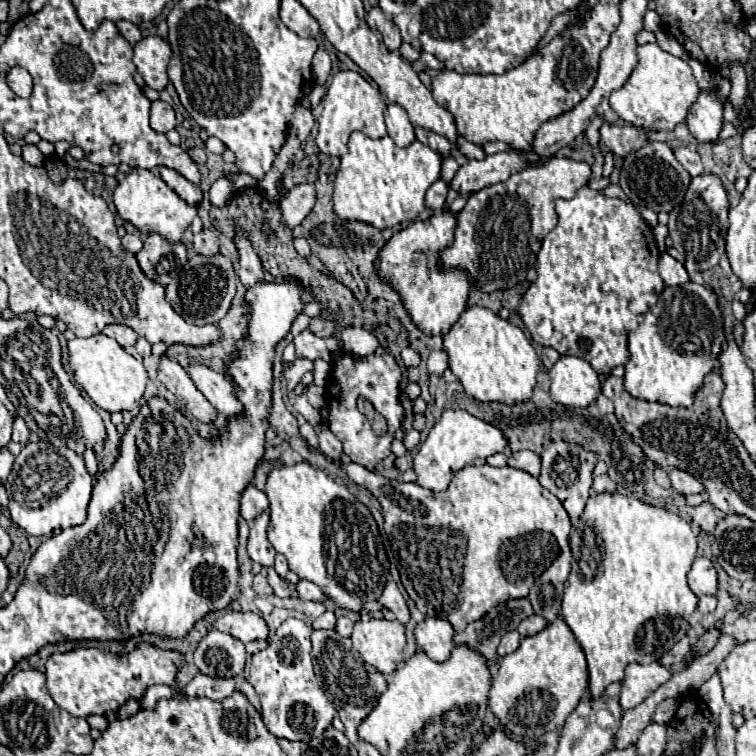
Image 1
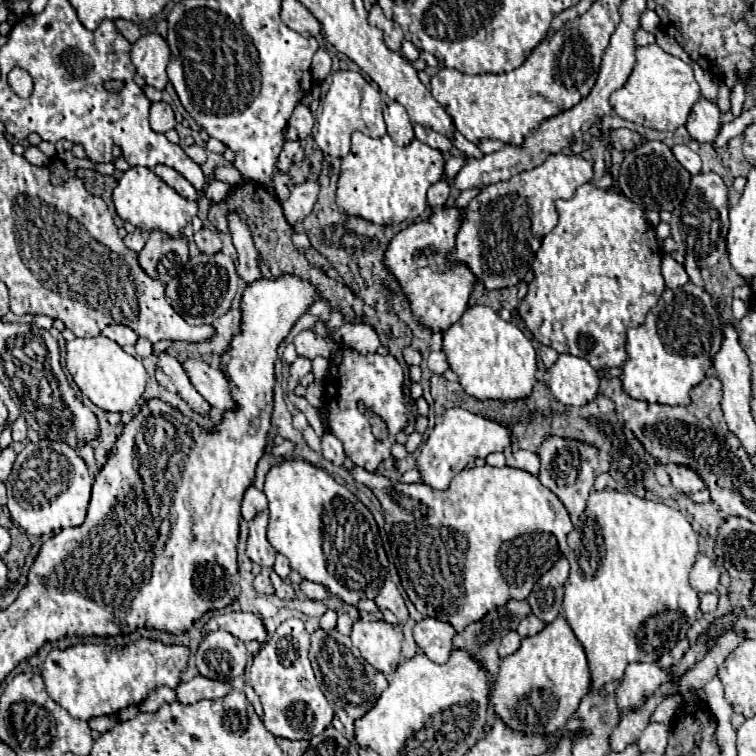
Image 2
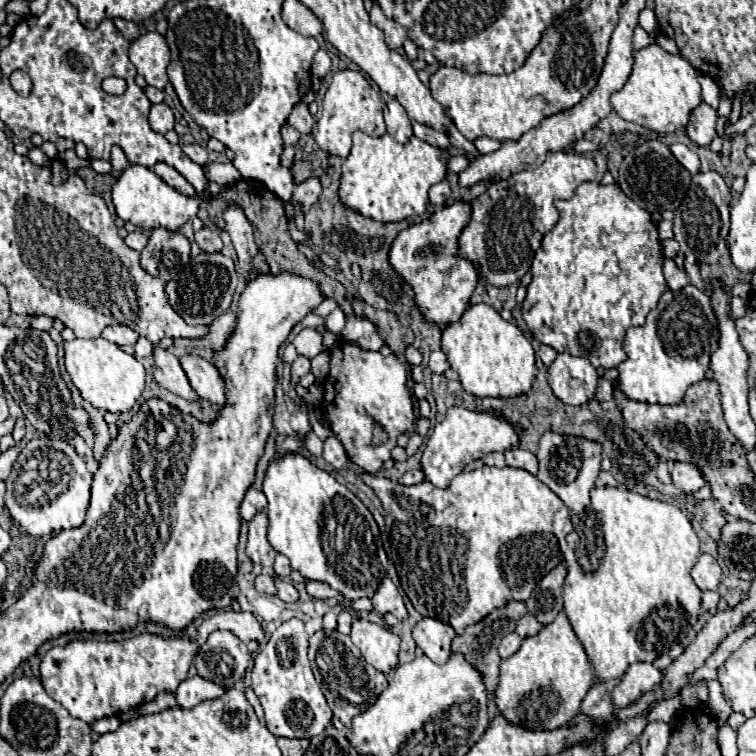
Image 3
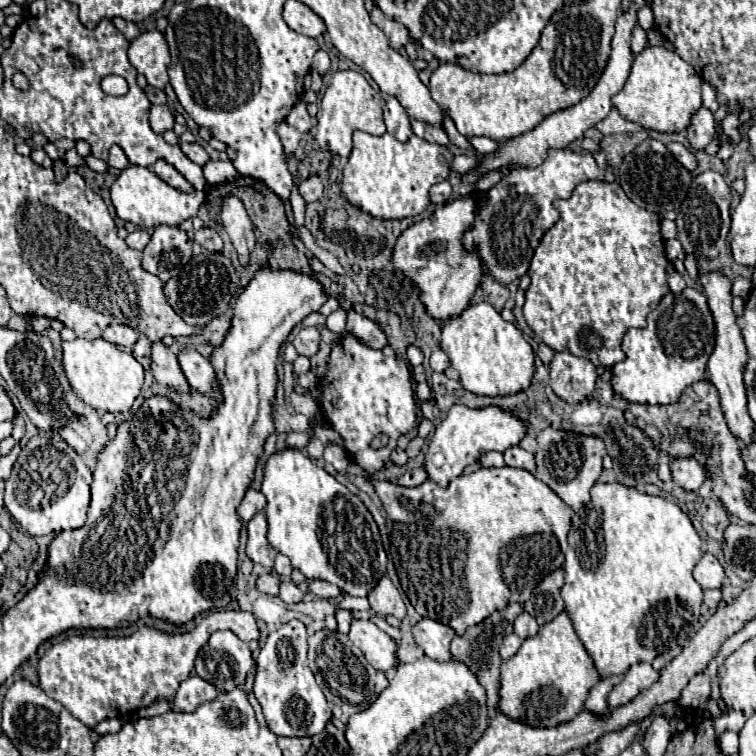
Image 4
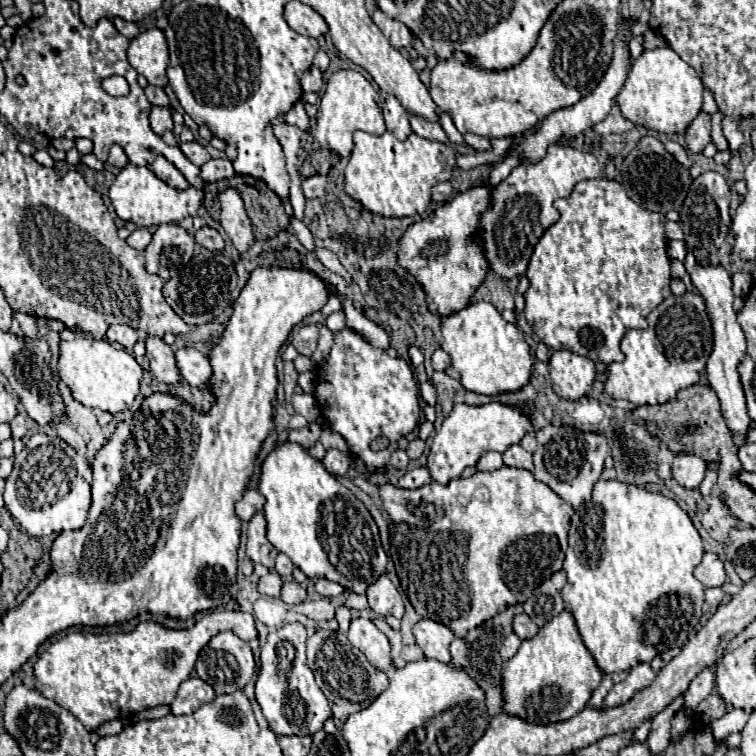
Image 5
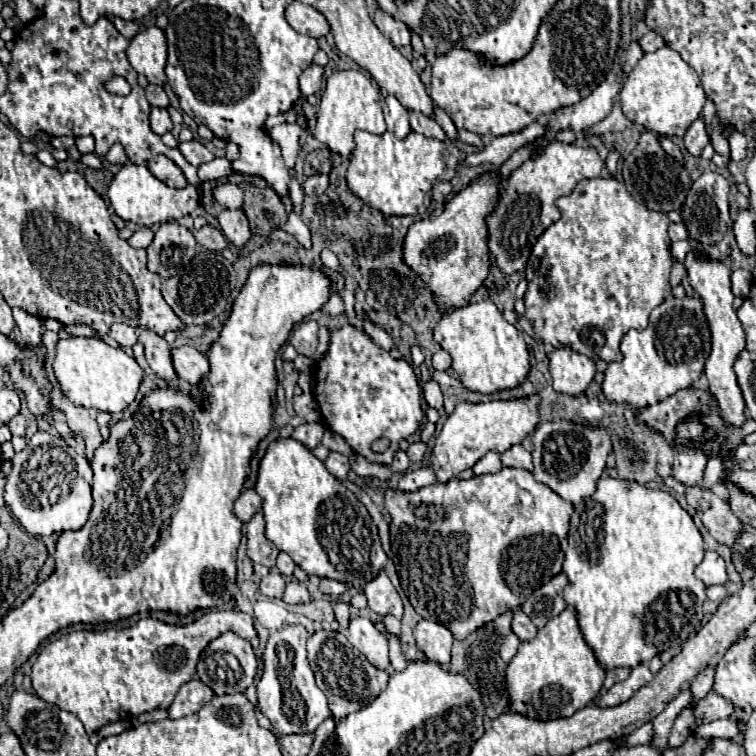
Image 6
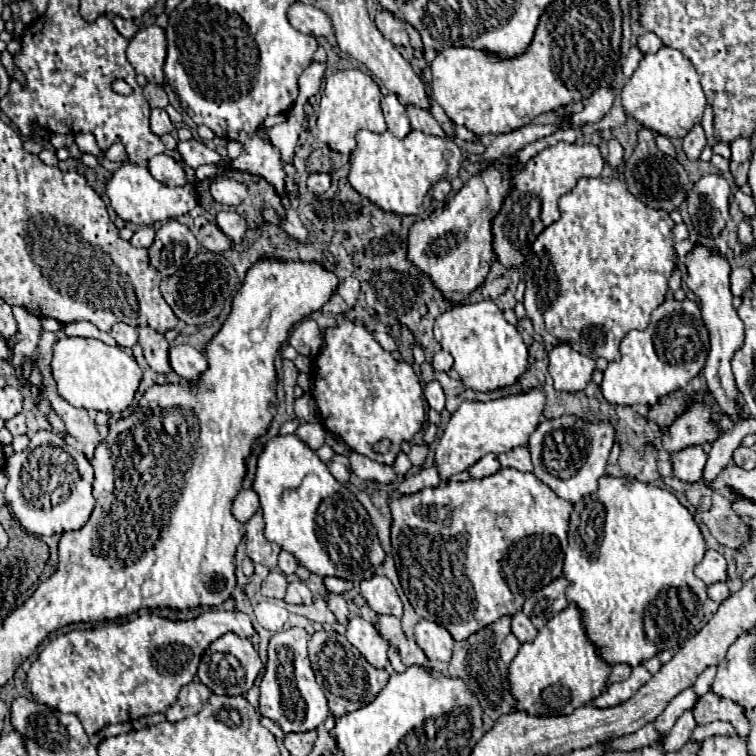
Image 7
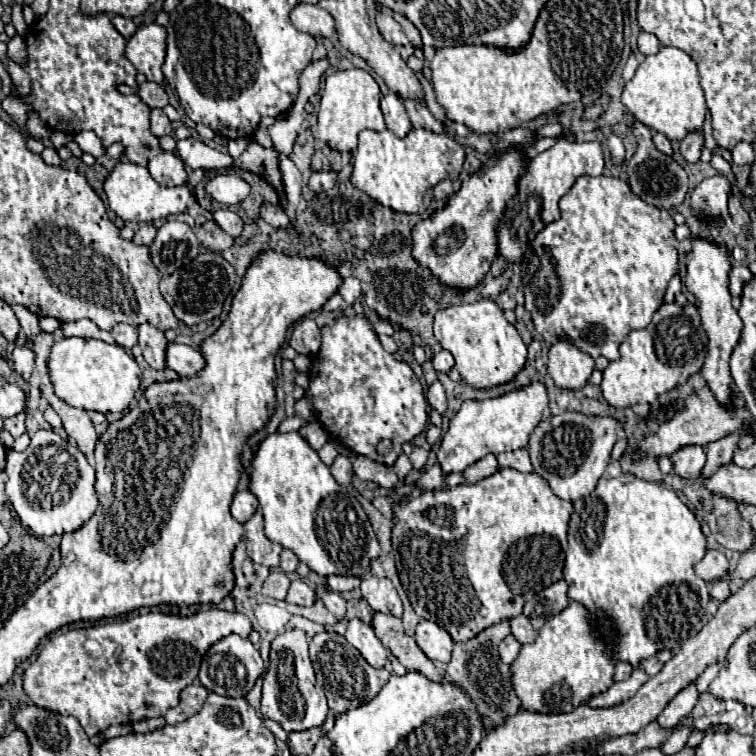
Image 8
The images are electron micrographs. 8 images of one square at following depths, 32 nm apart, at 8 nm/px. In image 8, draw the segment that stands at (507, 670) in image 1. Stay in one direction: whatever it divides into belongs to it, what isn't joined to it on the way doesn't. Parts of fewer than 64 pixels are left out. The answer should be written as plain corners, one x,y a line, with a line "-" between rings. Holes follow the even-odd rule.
570,602
560,614
556,614
552,620
548,620
542,630
538,632
536,640
532,644
522,646
518,658
512,664
512,682
518,698
522,700
522,708
544,712
544,714
556,714
556,712
570,712
572,708
578,708
586,702
592,694
600,694
608,690
614,684
614,666
616,660
612,656
612,644
610,636
602,634
592,624
592,612
584,608
580,602

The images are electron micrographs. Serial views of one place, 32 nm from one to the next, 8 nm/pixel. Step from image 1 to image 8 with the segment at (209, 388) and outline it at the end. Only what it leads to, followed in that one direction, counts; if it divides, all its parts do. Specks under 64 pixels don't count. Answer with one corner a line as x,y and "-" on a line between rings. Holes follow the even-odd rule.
170,342
166,348
166,366
178,372
180,376
194,376
198,370
202,370
204,358
198,350
190,346

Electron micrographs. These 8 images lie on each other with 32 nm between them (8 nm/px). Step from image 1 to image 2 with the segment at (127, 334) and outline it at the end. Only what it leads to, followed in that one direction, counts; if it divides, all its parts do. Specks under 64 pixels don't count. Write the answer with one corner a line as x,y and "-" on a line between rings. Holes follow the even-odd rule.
122,324
106,326
106,328
102,330
102,336
106,336
106,338
114,340
114,342
116,342
116,344
120,344
120,346
134,346
134,344
136,344
136,340
138,340
138,334
136,334
132,328
122,326

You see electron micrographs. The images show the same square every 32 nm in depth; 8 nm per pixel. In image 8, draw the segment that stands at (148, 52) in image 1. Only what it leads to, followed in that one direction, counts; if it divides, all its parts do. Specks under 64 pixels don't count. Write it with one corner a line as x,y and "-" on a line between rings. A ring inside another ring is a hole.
144,24
130,38
126,46
126,56
146,80
162,84
164,76
160,66
166,56
166,30
160,24

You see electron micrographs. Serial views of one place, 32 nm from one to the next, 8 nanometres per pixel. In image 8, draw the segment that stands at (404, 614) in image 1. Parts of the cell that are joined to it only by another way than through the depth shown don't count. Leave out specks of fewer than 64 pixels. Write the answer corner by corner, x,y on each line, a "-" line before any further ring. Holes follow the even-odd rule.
366,578
362,580
360,590
366,602
372,606
372,610
402,616
402,600
388,578

